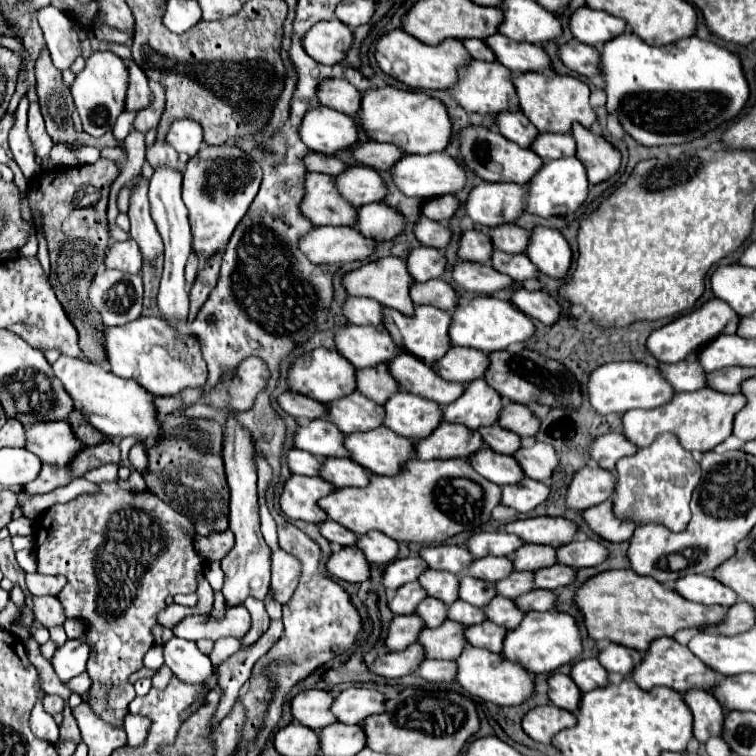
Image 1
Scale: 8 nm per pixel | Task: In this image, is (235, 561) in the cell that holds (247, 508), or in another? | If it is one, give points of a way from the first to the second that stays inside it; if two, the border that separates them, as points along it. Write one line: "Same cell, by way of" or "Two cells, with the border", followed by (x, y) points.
Same cell, by way of (248, 538)

